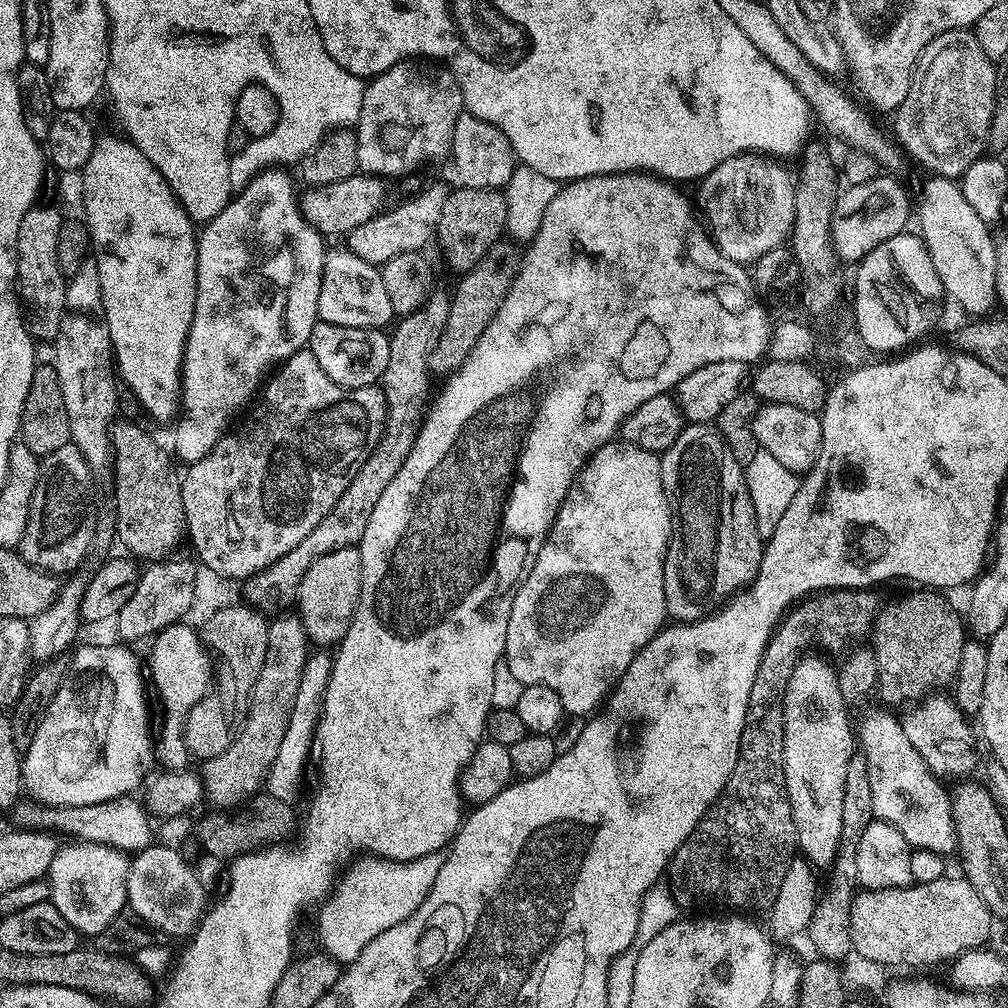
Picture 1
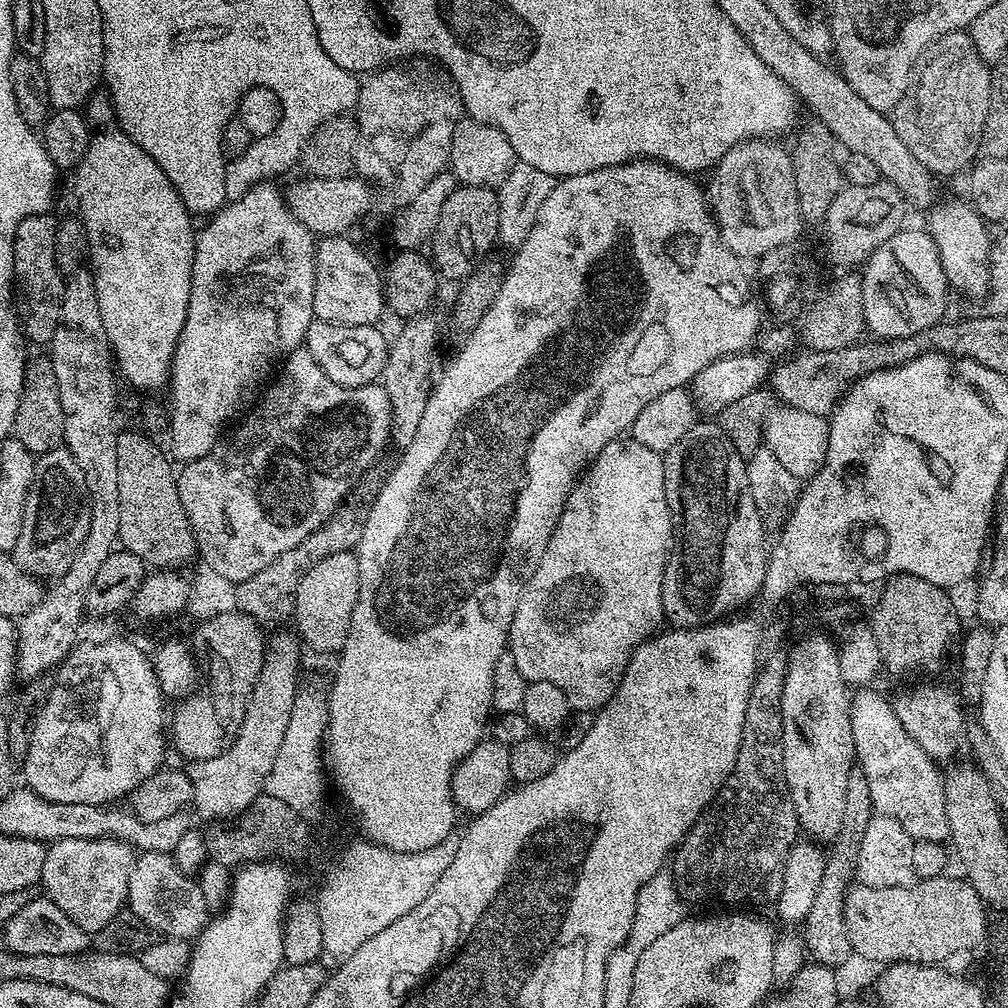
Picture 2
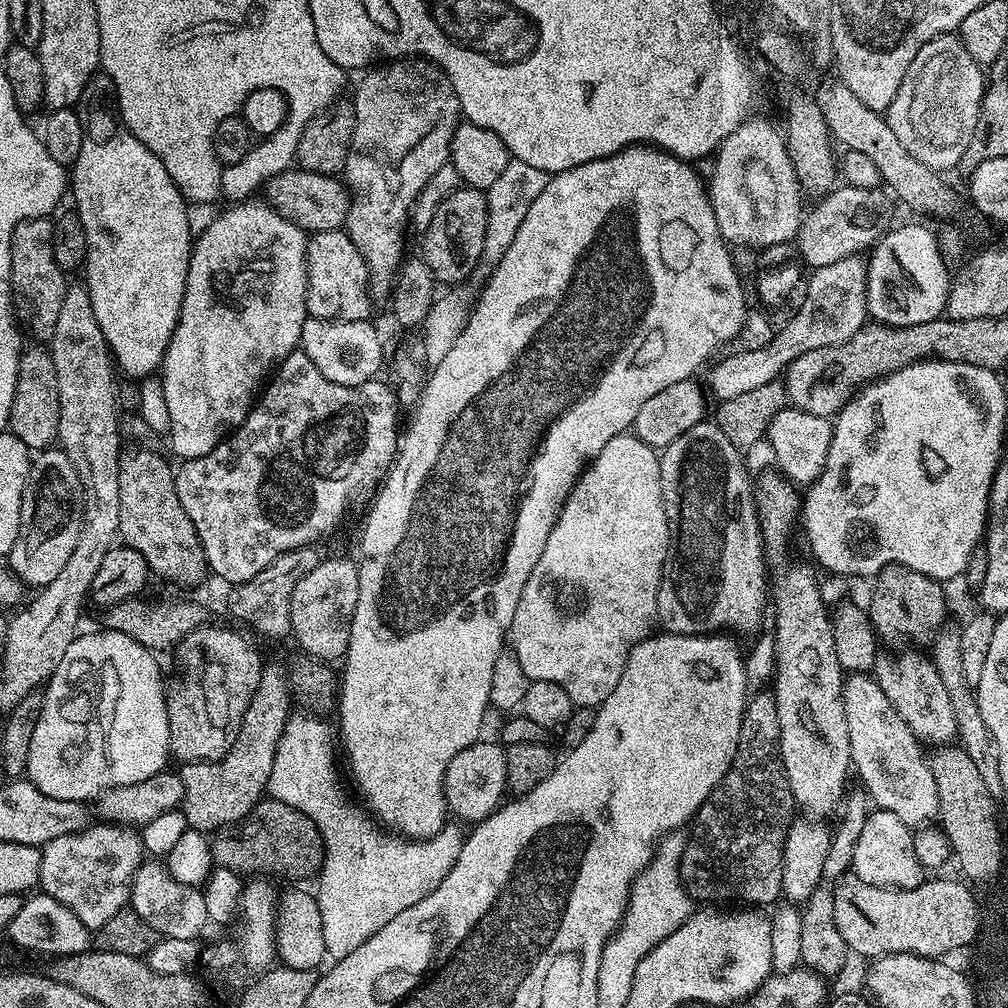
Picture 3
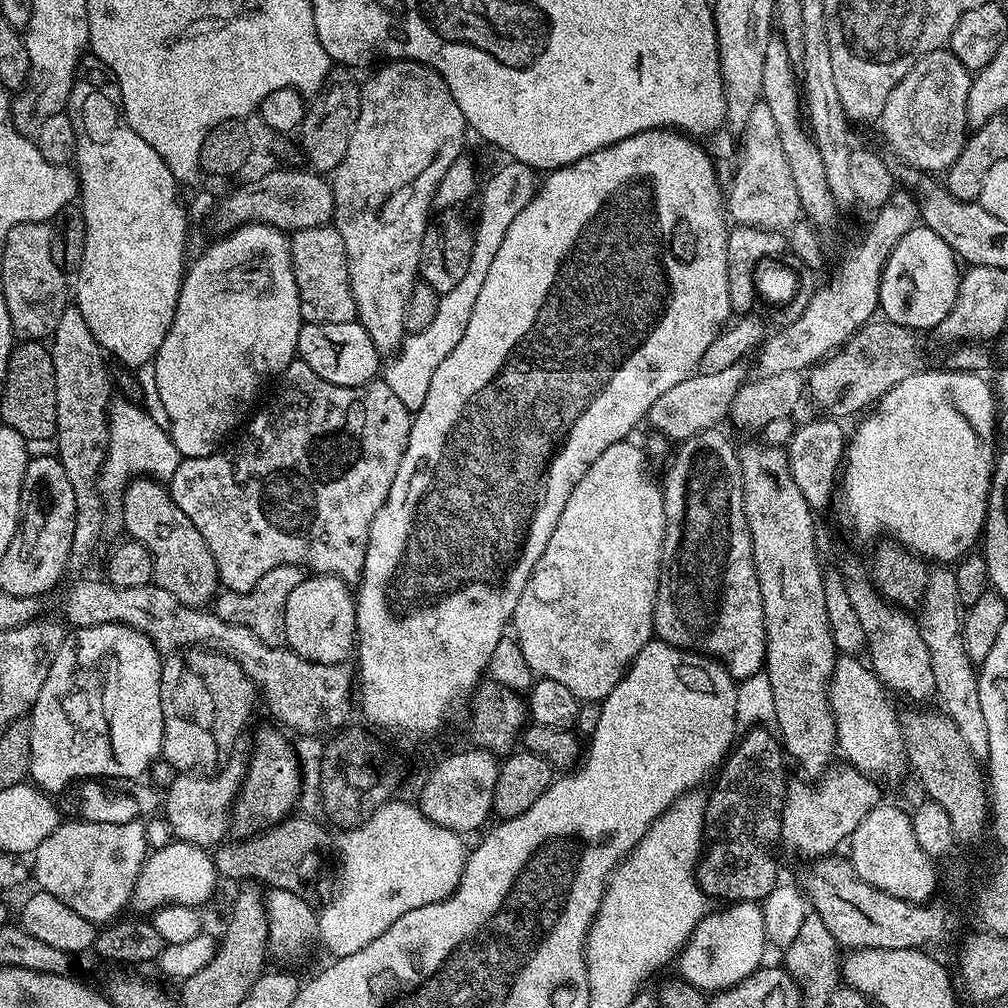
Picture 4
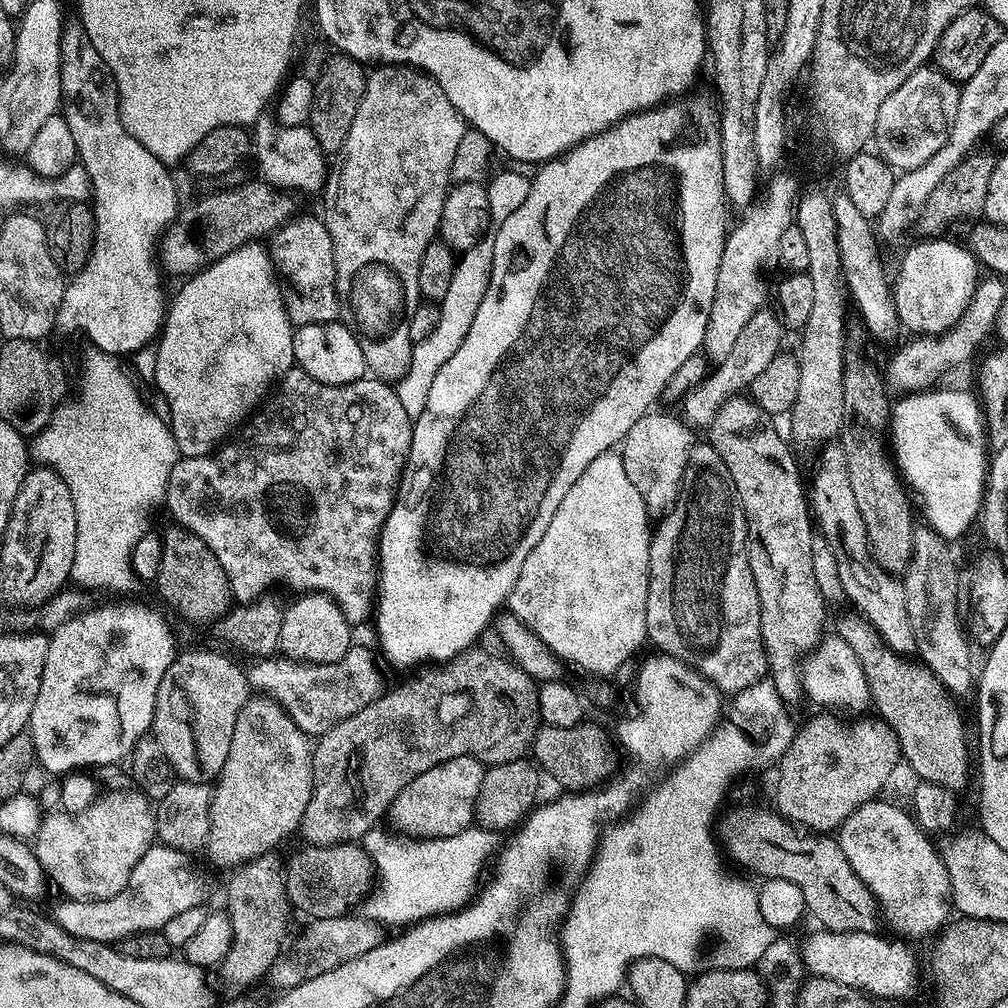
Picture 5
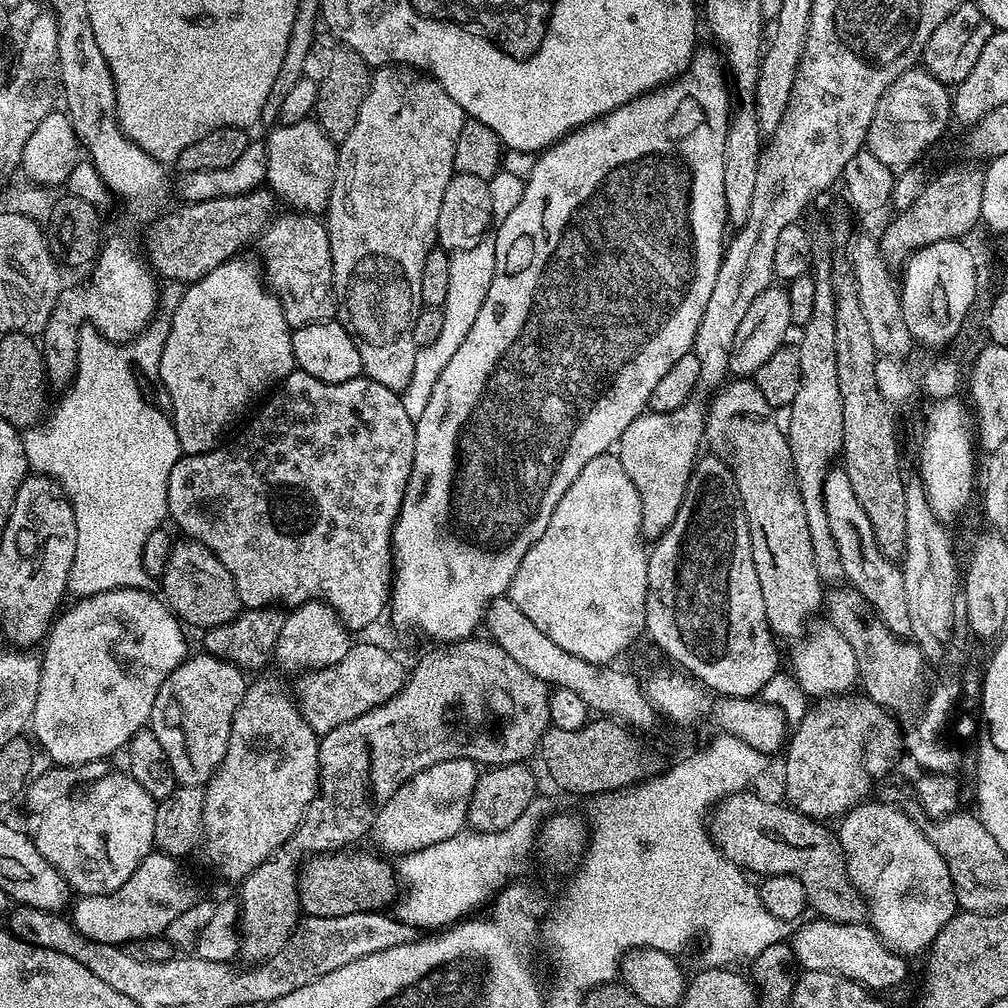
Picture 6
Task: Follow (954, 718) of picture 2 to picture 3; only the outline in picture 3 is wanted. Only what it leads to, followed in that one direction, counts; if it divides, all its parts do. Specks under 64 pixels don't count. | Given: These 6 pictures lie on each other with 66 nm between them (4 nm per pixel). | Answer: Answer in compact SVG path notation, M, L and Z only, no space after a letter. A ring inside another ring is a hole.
M881 651L876 657L874 679L882 694L890 698L890 706L898 710L902 722L906 722L921 741L930 740L933 745L940 746L955 737L954 706L950 706L950 694L946 694L946 686L942 678L938 678L938 670L925 653L923 656L920 652Z

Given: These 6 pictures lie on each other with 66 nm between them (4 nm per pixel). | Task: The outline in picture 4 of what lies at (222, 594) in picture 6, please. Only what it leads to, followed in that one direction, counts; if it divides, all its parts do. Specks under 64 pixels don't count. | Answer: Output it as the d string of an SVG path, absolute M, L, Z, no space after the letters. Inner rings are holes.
M136 478L122 493L124 528L133 540L142 542L152 555L152 579L162 590L170 590L178 602L191 608L211 605L221 587L218 566L206 538L198 534L198 526L178 510L174 498L159 480Z

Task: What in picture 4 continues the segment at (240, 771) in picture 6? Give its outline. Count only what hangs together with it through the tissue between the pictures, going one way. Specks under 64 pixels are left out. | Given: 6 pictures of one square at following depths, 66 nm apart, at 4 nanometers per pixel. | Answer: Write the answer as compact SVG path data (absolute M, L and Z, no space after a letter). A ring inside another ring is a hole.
M279 727L264 728L256 736L256 745L250 748L248 772L244 775L244 785L232 809L230 824L247 838L284 819L302 796L302 769L296 755L293 741L283 736ZM277 728L277 729L276 729ZM280 732L281 733L280 733Z

